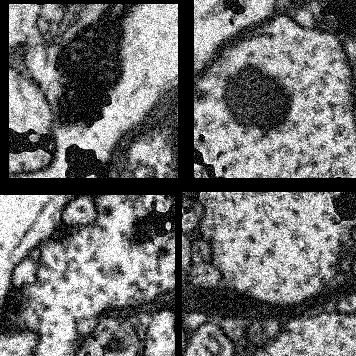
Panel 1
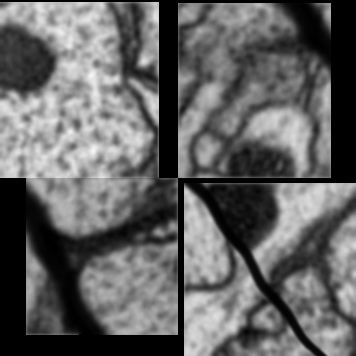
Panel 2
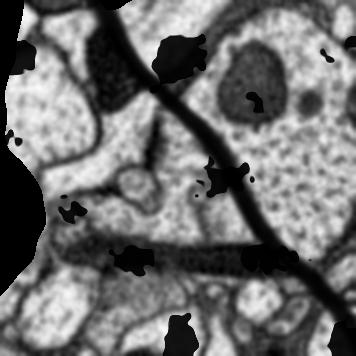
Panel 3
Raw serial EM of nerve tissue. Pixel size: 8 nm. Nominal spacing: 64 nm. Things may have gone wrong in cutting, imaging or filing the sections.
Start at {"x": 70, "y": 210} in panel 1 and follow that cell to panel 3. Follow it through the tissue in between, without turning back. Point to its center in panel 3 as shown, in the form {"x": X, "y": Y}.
{"x": 136, "y": 184}

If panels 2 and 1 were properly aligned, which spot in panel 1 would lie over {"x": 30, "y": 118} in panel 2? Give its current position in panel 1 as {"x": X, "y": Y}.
{"x": 271, "y": 155}

